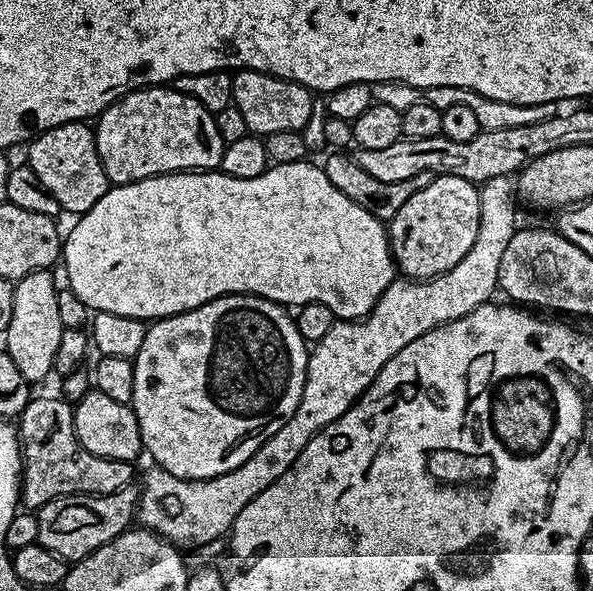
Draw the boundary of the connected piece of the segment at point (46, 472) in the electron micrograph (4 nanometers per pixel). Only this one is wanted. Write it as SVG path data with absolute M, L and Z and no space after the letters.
M32 397L17 419L21 451L21 502L31 512L38 512L42 506L49 504L49 500L70 494L116 494L121 488L132 485L131 477L135 474L136 467L132 463L93 456L93 452L85 449L75 435L72 403L66 397L58 397Z

